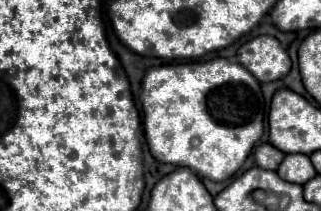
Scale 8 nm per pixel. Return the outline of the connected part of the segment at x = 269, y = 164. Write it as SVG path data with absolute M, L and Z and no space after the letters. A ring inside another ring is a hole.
M263 143L255 149L255 163L263 169L269 169L269 171L277 171L279 163L283 161L283 153L279 149L275 149L273 145L269 143Z

